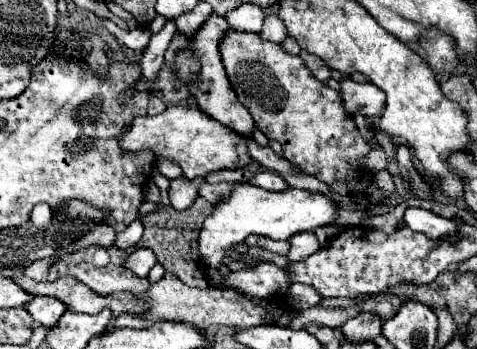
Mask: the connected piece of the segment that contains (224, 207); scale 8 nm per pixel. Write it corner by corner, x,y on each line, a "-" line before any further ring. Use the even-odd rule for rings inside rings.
236,184
230,196
214,204
214,212
204,220
198,238
198,250
208,268
218,268
226,258
226,250
240,244
250,234
262,234
272,240
288,240
296,232
314,230
334,222
338,216
338,206
326,196
312,194
298,188
288,188
284,192
268,192
252,184

